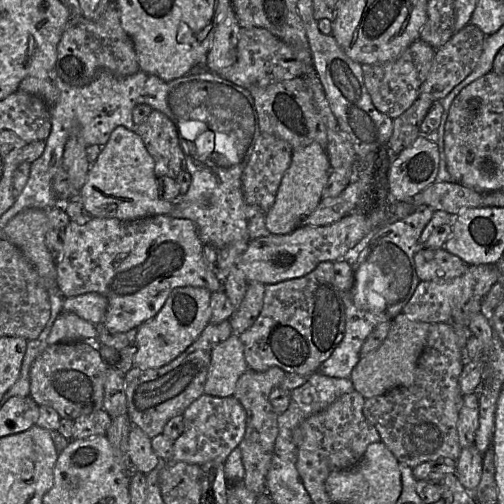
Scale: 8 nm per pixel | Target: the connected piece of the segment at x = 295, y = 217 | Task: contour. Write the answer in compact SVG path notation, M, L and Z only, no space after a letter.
M313 142L308 146L294 150L291 165L284 174L276 201L266 213L265 225L271 234L289 234L317 208L323 199L322 192L328 182L331 169L326 150L319 143Z

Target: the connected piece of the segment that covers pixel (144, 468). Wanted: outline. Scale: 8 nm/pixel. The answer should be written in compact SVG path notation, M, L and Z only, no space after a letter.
M132 424L128 435L128 454L134 471L148 474L163 461L153 452L151 439Z

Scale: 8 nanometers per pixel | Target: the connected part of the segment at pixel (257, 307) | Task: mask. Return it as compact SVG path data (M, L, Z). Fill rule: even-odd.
M263 283L248 284L241 305L229 319L233 334L240 335L255 323L263 307L264 292L265 285Z

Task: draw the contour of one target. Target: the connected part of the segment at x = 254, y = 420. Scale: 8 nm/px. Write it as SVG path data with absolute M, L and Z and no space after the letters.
M276 366L262 372L248 369L238 379L233 394L244 407L247 415L245 434L239 444L245 469L242 483L257 495L266 493L266 477L278 435L278 414L275 413L270 404L269 395L274 388L279 387L285 374L284 370Z

